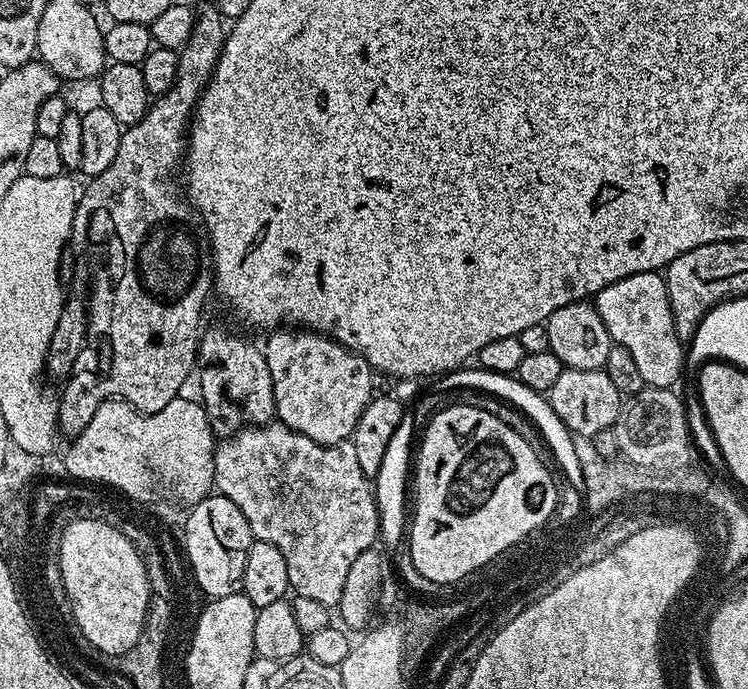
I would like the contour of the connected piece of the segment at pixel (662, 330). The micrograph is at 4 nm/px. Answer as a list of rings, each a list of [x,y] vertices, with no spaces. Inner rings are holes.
[[[643,272],[622,278],[596,293],[594,303],[602,322],[606,322],[613,345],[630,350],[630,358],[634,358],[645,385],[649,388],[672,388],[686,369],[686,348],[678,338],[678,330],[674,330],[674,314],[670,310],[670,294],[663,275],[660,272]]]

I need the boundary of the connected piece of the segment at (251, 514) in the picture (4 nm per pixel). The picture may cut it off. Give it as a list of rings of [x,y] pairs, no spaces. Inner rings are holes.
[[[279,422],[257,424],[241,428],[217,443],[214,474],[215,491],[242,510],[253,537],[278,546],[282,558],[286,558],[289,589],[297,596],[336,606],[354,558],[376,544],[380,531],[374,484],[362,474],[354,446],[350,442],[319,444]]]

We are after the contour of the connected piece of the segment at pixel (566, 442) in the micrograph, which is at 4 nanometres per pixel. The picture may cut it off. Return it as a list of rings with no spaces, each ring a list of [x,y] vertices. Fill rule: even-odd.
[[[459,368],[454,372],[445,373],[439,377],[436,382],[437,389],[442,391],[452,390],[452,388],[470,387],[474,390],[479,390],[485,395],[495,397],[497,399],[505,400],[512,405],[512,407],[519,409],[519,411],[527,417],[527,419],[534,422],[539,428],[539,432],[547,435],[547,444],[554,452],[554,456],[557,458],[559,465],[562,466],[563,472],[566,474],[570,482],[573,483],[574,488],[578,493],[583,493],[585,488],[585,478],[583,461],[580,460],[578,450],[576,448],[577,441],[556,414],[554,414],[553,406],[547,400],[547,397],[543,393],[538,393],[534,390],[530,390],[528,386],[523,386],[520,380],[516,379],[513,375],[498,375],[496,372],[486,371],[481,368]],[[516,396],[525,396],[531,399],[533,402],[526,402]]]

